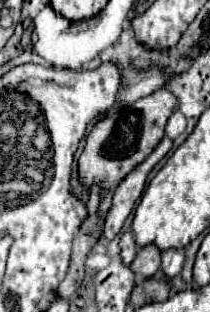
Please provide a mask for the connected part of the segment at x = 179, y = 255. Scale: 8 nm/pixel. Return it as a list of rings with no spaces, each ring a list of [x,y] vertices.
[[[170,249],[166,253],[162,253],[162,273],[168,279],[174,279],[176,275],[180,275],[184,265],[184,251],[182,249]]]

